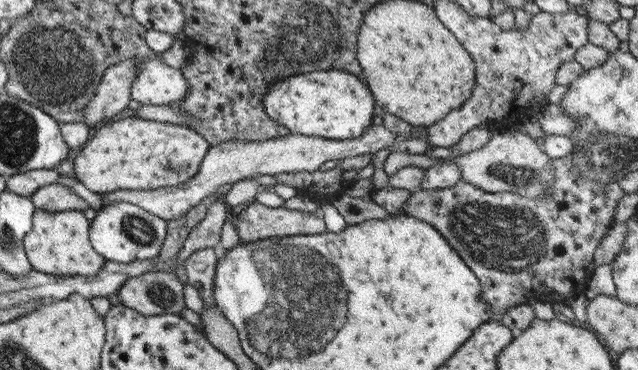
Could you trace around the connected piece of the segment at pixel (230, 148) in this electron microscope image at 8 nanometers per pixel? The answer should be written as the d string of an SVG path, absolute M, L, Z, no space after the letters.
M371 124L371 125L370 125L370 126L368 126L368 128L366 128L366 130L365 130L365 132L364 132L364 133L362 133L362 134L361 134L361 135L360 135L360 136L358 136L358 138L351 138L351 139L348 139L348 140L328 140L328 139L325 139L325 138L318 138L318 137L317 137L317 136L304 136L304 135L303 135L303 134L292 134L292 133L290 133L290 132L289 132L289 133L288 133L288 134L287 134L287 135L286 135L286 136L285 136L285 137L284 137L284 136L281 136L281 137L280 137L280 138L272 138L272 139L268 139L268 140L265 140L265 141L260 141L260 142L258 142L258 141L241 141L241 140L227 140L227 141L224 141L224 142L219 142L219 143L218 143L218 144L215 144L215 145L214 145L214 146L212 146L212 145L209 145L209 147L208 147L208 148L207 148L207 151L206 151L206 152L205 152L205 155L204 155L204 156L203 156L203 157L202 157L202 160L201 160L201 164L200 164L200 165L198 165L198 170L197 170L197 171L196 171L196 174L194 174L194 176L193 176L193 177L192 177L192 178L189 178L189 180L188 180L188 181L186 181L186 182L183 182L183 183L182 183L182 184L177 184L177 185L176 185L176 186L171 186L171 187L160 187L160 188L156 188L156 189L154 189L154 190L114 190L114 191L112 191L112 192L106 192L106 193L103 193L103 198L101 198L101 206L99 206L99 208L97 208L97 210L98 210L98 209L100 209L100 208L102 208L102 207L103 207L103 206L106 206L106 205L109 205L109 204L112 204L112 203L115 203L115 202L129 202L129 203L132 203L132 204L135 204L135 205L136 205L136 206L139 206L139 207L140 207L140 208L142 208L142 210L145 210L145 211L144 211L144 212L148 212L148 214L152 214L152 216L156 216L156 218L160 218L160 219L161 219L161 220L164 220L164 221L168 221L168 220L172 220L172 219L176 219L176 218L179 218L179 217L182 217L182 216L183 216L183 215L185 215L185 214L186 214L186 213L187 213L187 214L189 214L189 213L190 213L190 212L191 212L191 211L192 211L192 208L193 208L193 207L194 207L194 206L196 206L196 205L197 205L197 204L198 204L198 203L200 203L200 202L201 202L201 200L202 200L202 199L203 199L203 198L204 198L204 197L207 197L207 196L208 196L208 195L209 195L209 194L212 194L212 192L216 192L216 190L218 190L218 188L220 188L220 186L224 186L224 184L233 184L233 183L236 183L236 182L238 182L238 181L240 181L240 180L241 180L241 179L242 179L242 178L247 178L247 179L250 179L250 178L251 178L251 177L252 177L252 176L255 176L255 175L261 175L261 174L270 174L270 175L277 175L277 174L278 174L278 173L289 173L289 172L296 172L296 170L306 170L306 172L310 172L310 170L316 170L316 169L317 169L317 168L319 168L319 166L320 166L320 165L321 165L321 164L324 164L324 162L328 162L328 160L338 160L338 159L343 159L343 158L348 158L348 157L350 157L350 156L358 156L358 154L364 154L364 153L366 153L366 154L368 154L368 153L375 153L375 152L378 152L378 150L382 150L382 148L388 148L388 147L390 147L390 148L391 148L391 150L392 150L392 146L394 146L394 144L396 144L396 141L398 141L398 140L399 140L399 139L403 139L403 140L405 140L405 141L406 141L406 140L407 140L407 139L409 139L409 138L416 138L416 137L418 137L418 138L421 138L421 139L422 139L422 140L424 140L424 141L425 141L425 142L426 142L426 143L427 143L427 144L428 144L428 142L429 142L429 140L428 140L428 139L427 139L427 136L428 136L428 133L427 133L427 127L412 127L412 128L411 128L411 129L410 129L410 130L409 130L409 136L408 136L408 138L398 138L398 137L397 137L397 136L396 136L396 135L395 135L395 134L394 134L394 132L390 132L390 129L387 129L387 128L384 128L384 127L383 127L383 126L382 126L382 125L374 125L374 124Z

